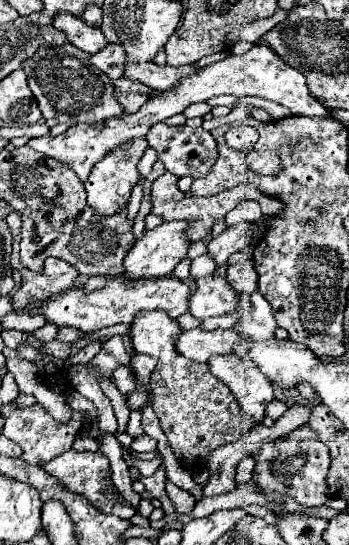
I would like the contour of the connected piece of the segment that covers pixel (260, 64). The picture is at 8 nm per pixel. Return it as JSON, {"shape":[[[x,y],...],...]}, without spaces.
{"shape":[[[255,44],[243,56],[231,54],[221,62],[215,62],[207,68],[201,68],[199,72],[195,72],[191,76],[181,78],[175,88],[159,92],[155,96],[149,96],[149,100],[135,114],[123,112],[117,118],[109,118],[107,122],[103,122],[105,128],[101,128],[101,130],[93,128],[93,124],[75,124],[65,134],[59,134],[59,136],[31,138],[29,146],[41,154],[57,158],[59,162],[67,162],[67,166],[71,166],[75,170],[75,174],[89,174],[91,166],[95,166],[95,162],[99,162],[99,158],[103,158],[103,154],[107,154],[107,150],[113,150],[115,146],[119,146],[131,138],[139,138],[139,136],[143,138],[155,122],[163,122],[165,118],[183,112],[187,106],[195,104],[195,102],[205,102],[205,100],[209,100],[213,96],[221,96],[221,94],[233,94],[239,98],[241,96],[267,98],[267,100],[273,100],[273,102],[289,108],[291,114],[295,114],[295,116],[327,116],[325,106],[309,94],[307,84],[305,84],[305,76],[299,70],[295,70],[293,66],[285,64],[279,56],[271,54],[271,50],[267,50],[267,46]]]}

